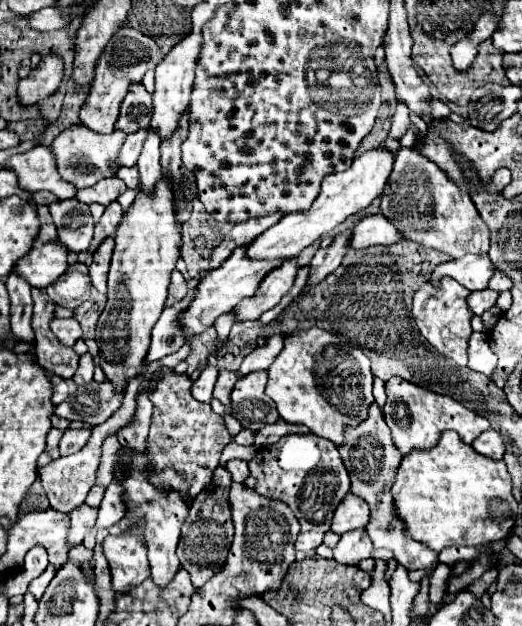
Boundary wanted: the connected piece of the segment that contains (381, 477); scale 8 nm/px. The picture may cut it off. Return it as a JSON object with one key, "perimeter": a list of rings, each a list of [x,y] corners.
{"perimeter":[[[372,404],[368,418],[356,426],[356,428],[346,428],[346,444],[340,450],[342,462],[348,468],[348,476],[352,482],[352,492],[360,498],[364,498],[370,506],[370,522],[366,526],[366,532],[374,544],[374,548],[388,548],[394,552],[396,560],[404,564],[408,570],[428,570],[432,572],[438,554],[432,552],[428,546],[420,544],[418,540],[412,540],[410,536],[404,536],[404,524],[396,520],[396,512],[392,512],[392,480],[396,478],[396,468],[400,466],[402,454],[396,450],[390,430],[384,422],[382,412],[378,410],[378,404]]]}

